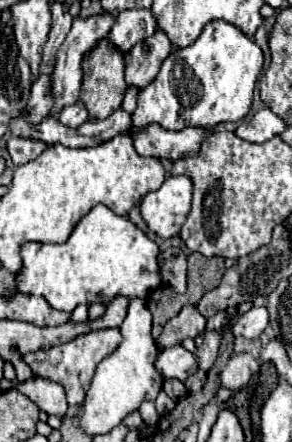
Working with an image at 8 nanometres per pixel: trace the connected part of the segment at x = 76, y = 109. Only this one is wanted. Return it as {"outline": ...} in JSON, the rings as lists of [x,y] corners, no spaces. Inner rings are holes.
{"outline":[[[78,101],[78,103],[68,105],[66,109],[62,109],[58,119],[60,119],[60,123],[64,123],[68,127],[78,127],[88,119],[88,109],[86,109],[86,105],[82,101]]]}

